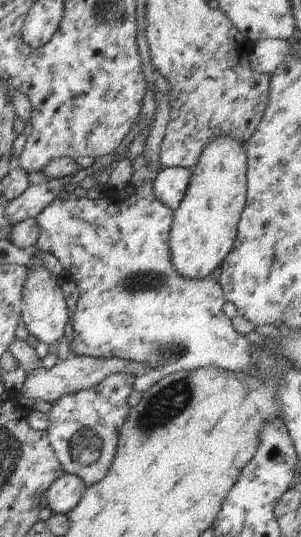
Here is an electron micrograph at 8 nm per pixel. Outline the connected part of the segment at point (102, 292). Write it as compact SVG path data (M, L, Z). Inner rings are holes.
M145 151L132 161L133 175L131 181L120 190L113 190L111 187L105 186L103 194L97 199L88 198L74 198L70 197L67 200L60 200L55 198L52 202L47 204L45 209L35 218L39 228L39 237L36 243L36 248L41 252L53 254L62 265L64 269L63 275L68 276L75 281L79 289L79 298L77 306L73 315L70 318L71 327L73 327L73 341L70 341L70 354L75 356L89 356L92 358L121 358L122 360L129 360L147 365L147 371L150 369L159 370L162 377L171 375L180 371L193 371L199 368L218 367L224 370L229 370L233 373L253 374L256 376L259 371L252 363L252 345L245 336L235 332L231 325L231 320L223 312L222 306L225 305L225 298L223 297L221 286L215 279L207 276L204 278L183 277L172 266L171 252L170 252L170 229L174 218L174 211L163 205L154 194L153 182L157 177L158 171L148 168L148 157Z

